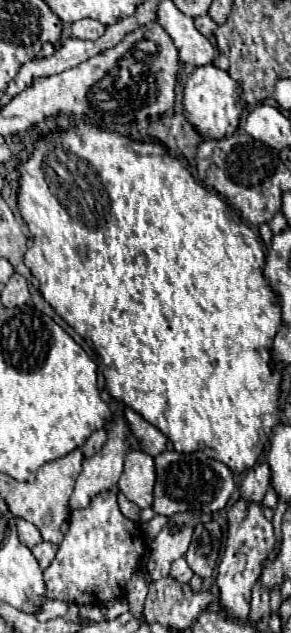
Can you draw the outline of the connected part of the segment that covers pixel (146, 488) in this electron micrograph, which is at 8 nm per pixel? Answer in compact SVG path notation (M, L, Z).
M131 451L125 457L125 469L119 479L121 493L137 503L141 509L151 507L153 503L153 485L155 485L155 465L153 457L143 451Z

